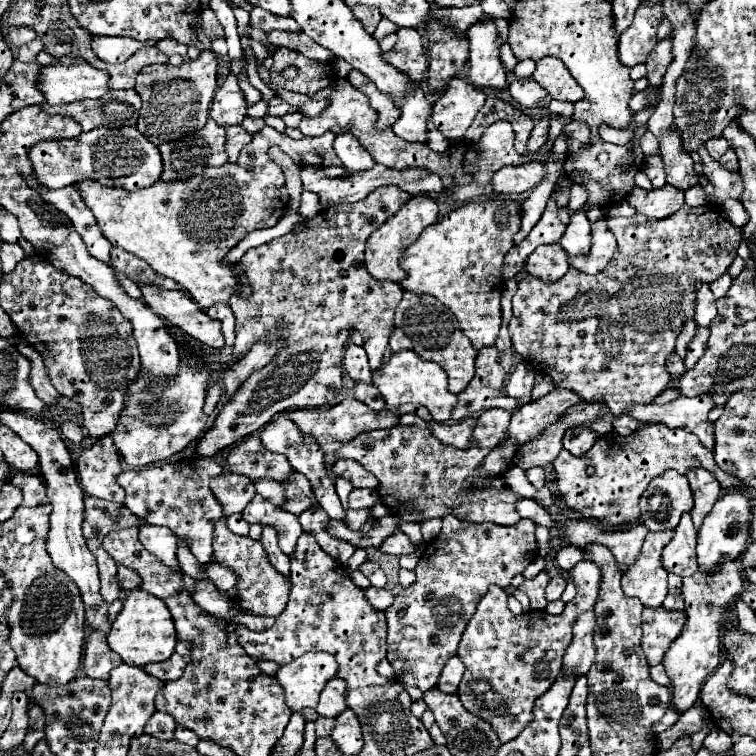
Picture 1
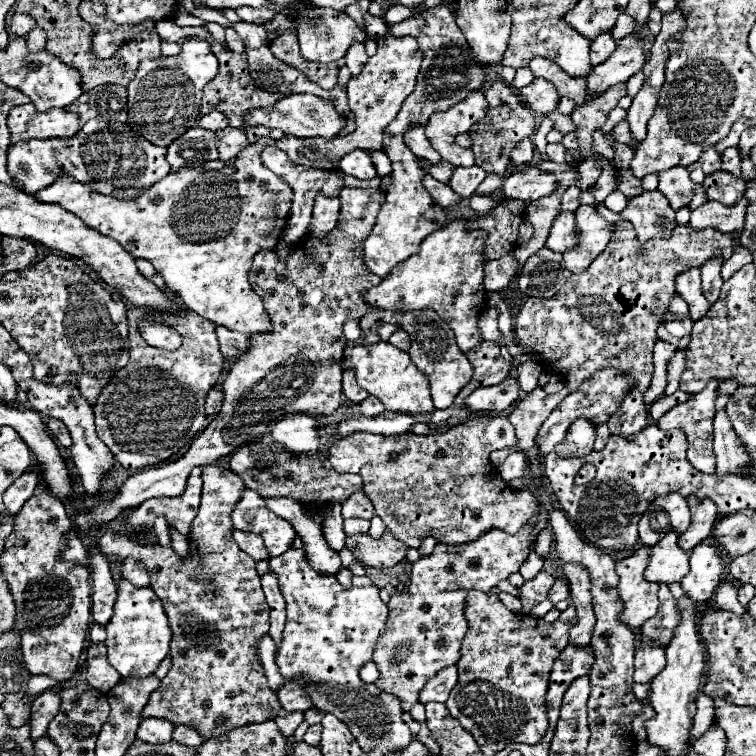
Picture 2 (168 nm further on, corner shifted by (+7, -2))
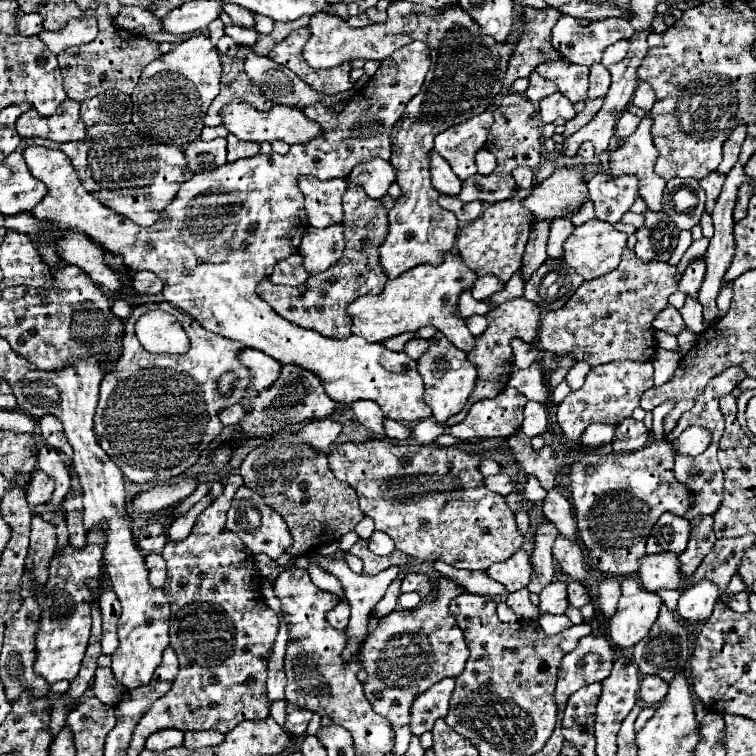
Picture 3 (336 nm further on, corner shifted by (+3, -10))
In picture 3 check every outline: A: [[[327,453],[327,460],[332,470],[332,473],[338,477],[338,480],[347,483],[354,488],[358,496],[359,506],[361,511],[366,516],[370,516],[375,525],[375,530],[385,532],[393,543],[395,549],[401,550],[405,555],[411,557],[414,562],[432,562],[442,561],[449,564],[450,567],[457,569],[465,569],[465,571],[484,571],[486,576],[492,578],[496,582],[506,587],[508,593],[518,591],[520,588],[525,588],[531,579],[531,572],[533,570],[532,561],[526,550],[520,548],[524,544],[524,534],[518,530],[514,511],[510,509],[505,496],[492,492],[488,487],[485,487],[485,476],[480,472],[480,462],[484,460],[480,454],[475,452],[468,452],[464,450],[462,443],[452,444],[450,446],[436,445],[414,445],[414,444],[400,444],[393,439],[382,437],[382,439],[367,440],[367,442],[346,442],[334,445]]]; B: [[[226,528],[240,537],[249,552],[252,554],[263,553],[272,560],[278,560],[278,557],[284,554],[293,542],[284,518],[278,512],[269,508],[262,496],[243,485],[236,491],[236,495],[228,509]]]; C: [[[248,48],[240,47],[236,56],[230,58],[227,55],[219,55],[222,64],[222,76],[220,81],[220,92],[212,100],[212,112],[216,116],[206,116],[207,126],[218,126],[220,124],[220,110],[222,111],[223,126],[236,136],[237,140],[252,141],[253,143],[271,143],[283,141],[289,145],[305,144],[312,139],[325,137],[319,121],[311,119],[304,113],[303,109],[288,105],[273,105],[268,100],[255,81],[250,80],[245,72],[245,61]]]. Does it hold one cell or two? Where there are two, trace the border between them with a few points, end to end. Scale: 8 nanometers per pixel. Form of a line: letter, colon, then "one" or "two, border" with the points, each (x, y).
A: two, border (519, 548), (505, 559), (493, 562), (485, 571)
B: one
C: two, border (273, 107), (261, 111), (244, 101), (232, 100), (221, 110)

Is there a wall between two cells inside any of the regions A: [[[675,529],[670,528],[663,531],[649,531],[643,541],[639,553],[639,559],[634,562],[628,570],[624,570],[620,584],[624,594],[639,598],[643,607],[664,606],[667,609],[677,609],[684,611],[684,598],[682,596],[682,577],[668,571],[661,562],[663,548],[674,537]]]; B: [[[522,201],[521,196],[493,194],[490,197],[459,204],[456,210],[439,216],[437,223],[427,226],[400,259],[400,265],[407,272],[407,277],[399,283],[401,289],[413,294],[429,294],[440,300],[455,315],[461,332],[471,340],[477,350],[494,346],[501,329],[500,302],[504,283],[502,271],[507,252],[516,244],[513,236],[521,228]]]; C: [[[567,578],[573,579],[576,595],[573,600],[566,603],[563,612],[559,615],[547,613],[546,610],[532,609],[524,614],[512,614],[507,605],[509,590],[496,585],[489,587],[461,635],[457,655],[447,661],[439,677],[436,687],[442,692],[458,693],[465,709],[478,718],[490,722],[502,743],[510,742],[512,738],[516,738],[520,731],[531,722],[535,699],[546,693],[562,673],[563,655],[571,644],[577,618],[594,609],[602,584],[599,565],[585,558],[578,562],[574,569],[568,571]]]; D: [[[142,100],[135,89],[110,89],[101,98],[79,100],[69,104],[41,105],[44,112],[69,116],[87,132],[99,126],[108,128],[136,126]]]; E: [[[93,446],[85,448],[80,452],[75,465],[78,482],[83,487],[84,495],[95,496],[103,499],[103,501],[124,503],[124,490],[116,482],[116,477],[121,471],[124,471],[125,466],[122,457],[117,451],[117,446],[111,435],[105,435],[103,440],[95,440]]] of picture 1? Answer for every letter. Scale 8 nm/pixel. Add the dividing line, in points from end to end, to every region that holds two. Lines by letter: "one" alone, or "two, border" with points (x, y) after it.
A: two, border (668, 571), (667, 592), (662, 605)
B: one
C: two, border (457, 654), (465, 668), (457, 686), (457, 692)
D: one
E: one

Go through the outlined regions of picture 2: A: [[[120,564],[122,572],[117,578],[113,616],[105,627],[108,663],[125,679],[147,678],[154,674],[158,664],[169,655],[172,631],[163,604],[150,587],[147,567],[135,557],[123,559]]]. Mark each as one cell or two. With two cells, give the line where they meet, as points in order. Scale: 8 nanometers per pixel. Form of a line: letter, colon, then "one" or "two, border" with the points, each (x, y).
A: two, border (119, 576), (123, 576), (137, 586), (149, 587)

